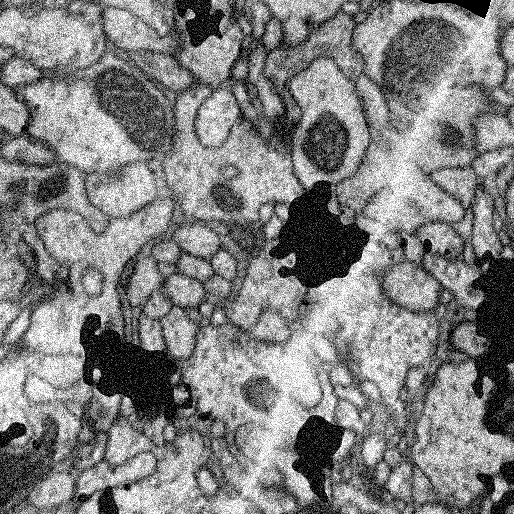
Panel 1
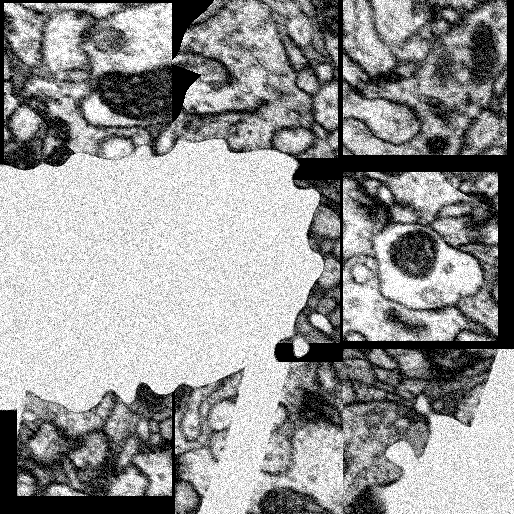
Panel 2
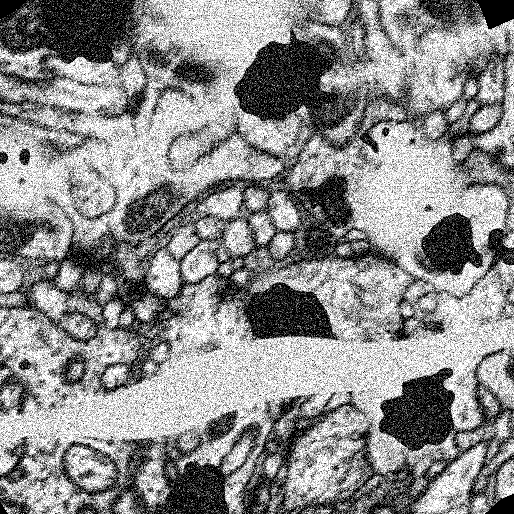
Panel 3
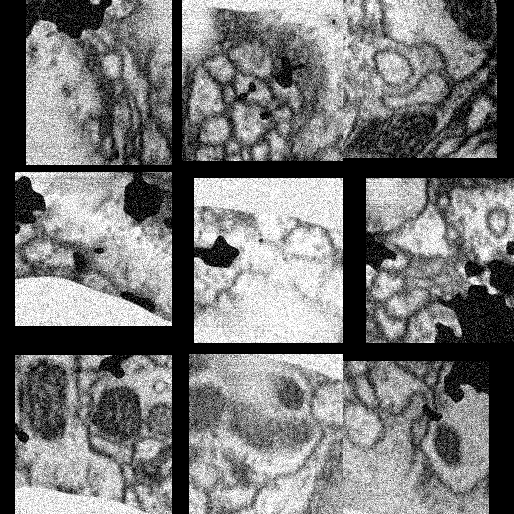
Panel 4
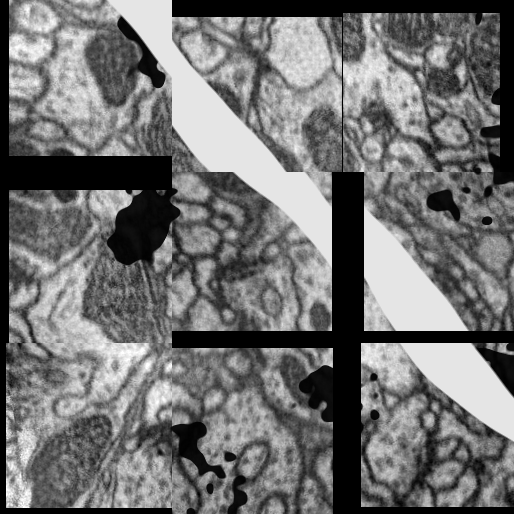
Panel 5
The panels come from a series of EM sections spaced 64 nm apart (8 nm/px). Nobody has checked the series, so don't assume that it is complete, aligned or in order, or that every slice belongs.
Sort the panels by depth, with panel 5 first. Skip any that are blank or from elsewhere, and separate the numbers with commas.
5, 4, 2, 3, 1

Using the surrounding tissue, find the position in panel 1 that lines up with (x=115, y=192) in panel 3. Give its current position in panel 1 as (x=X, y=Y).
(x=79, y=356)

